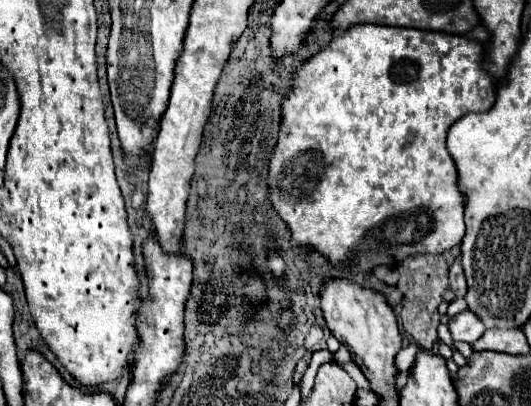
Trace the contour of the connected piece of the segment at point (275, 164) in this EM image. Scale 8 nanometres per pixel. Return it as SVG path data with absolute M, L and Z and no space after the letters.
M351 25L339 33L323 51L313 55L307 63L297 69L295 87L283 101L283 127L279 133L277 147L269 163L269 191L273 209L285 219L291 229L293 243L307 243L327 255L333 265L345 265L355 271L371 271L377 265L397 265L401 259L417 253L445 253L459 245L465 235L465 195L457 185L457 167L451 153L445 147L449 127L465 113L481 113L493 107L497 95L497 79L485 69L485 49L479 41L463 35L451 35L441 31L423 31L389 25Z

